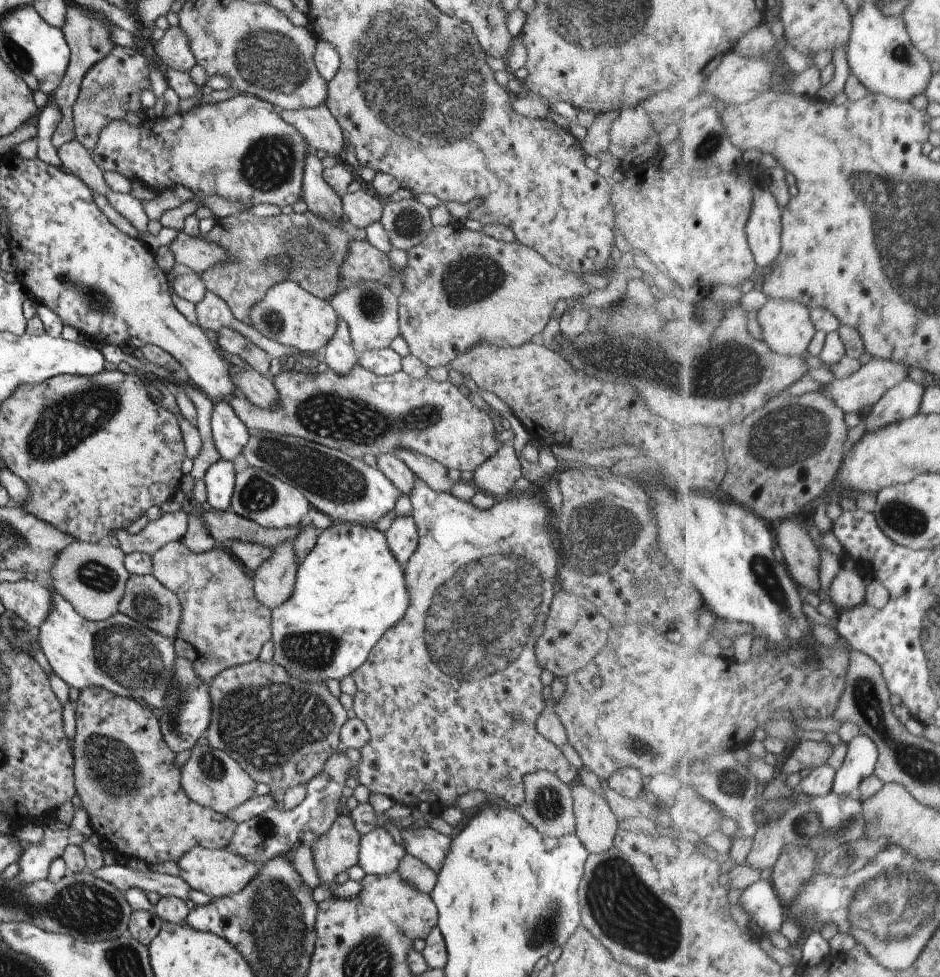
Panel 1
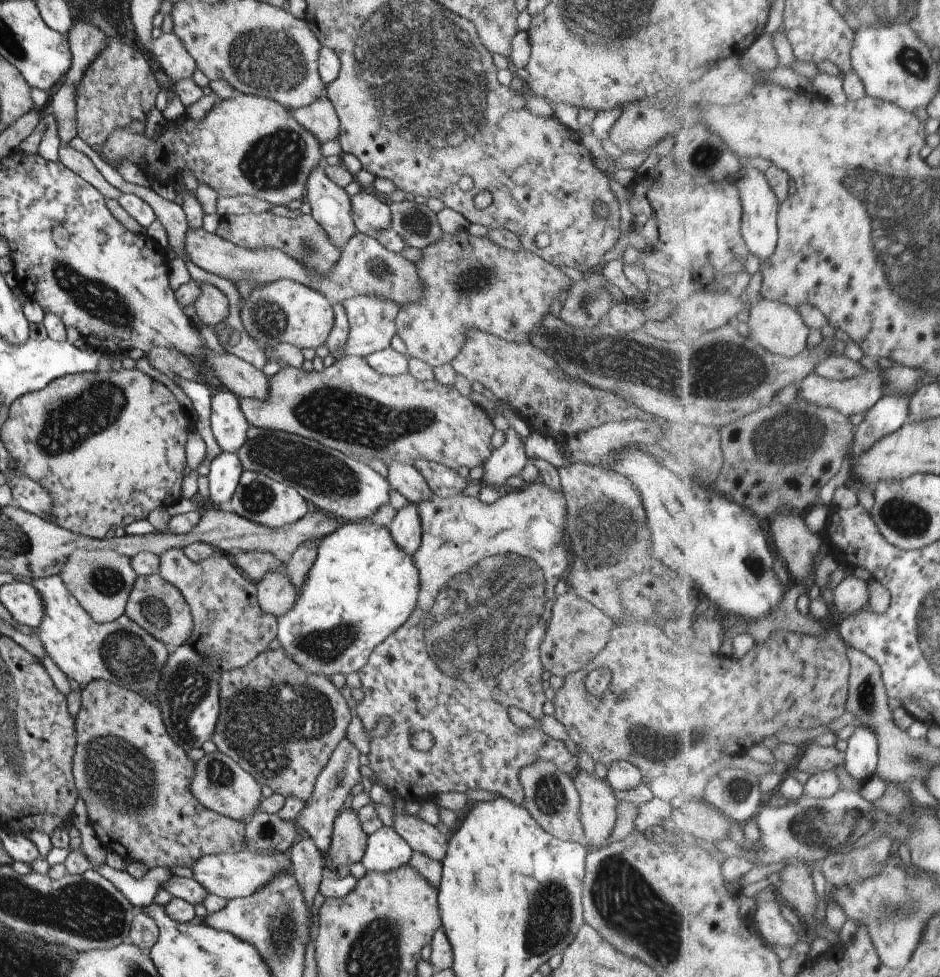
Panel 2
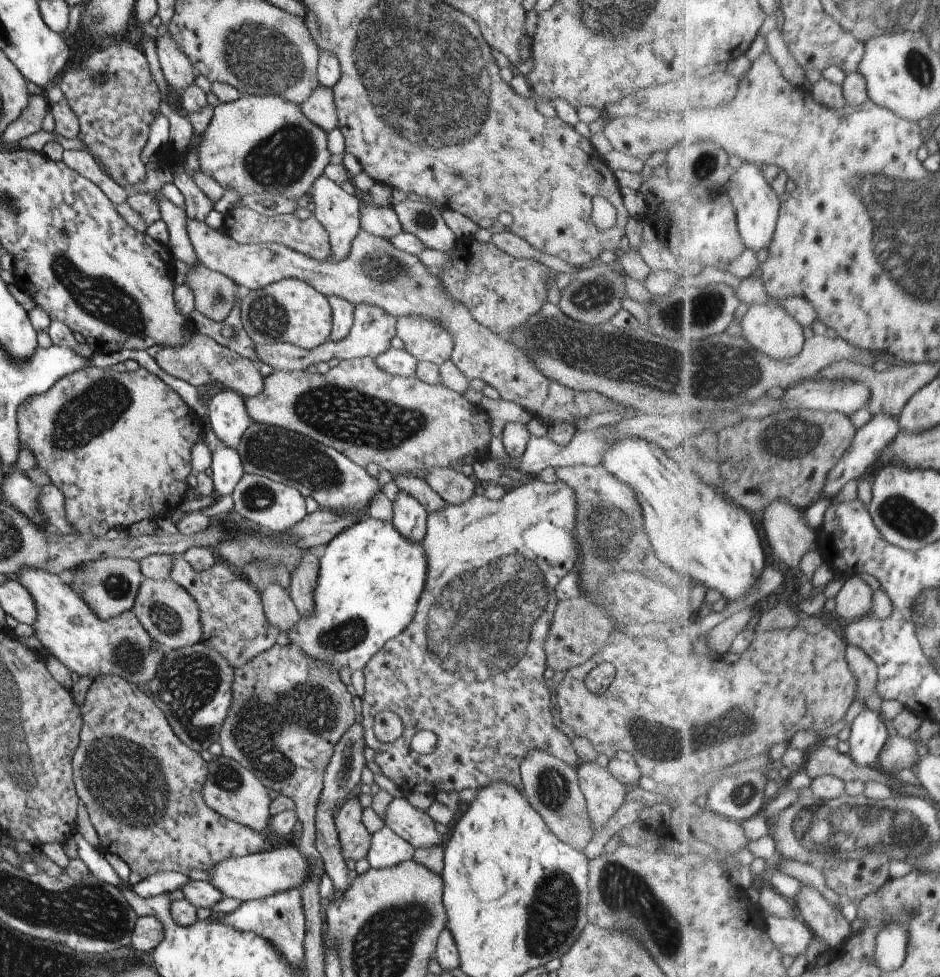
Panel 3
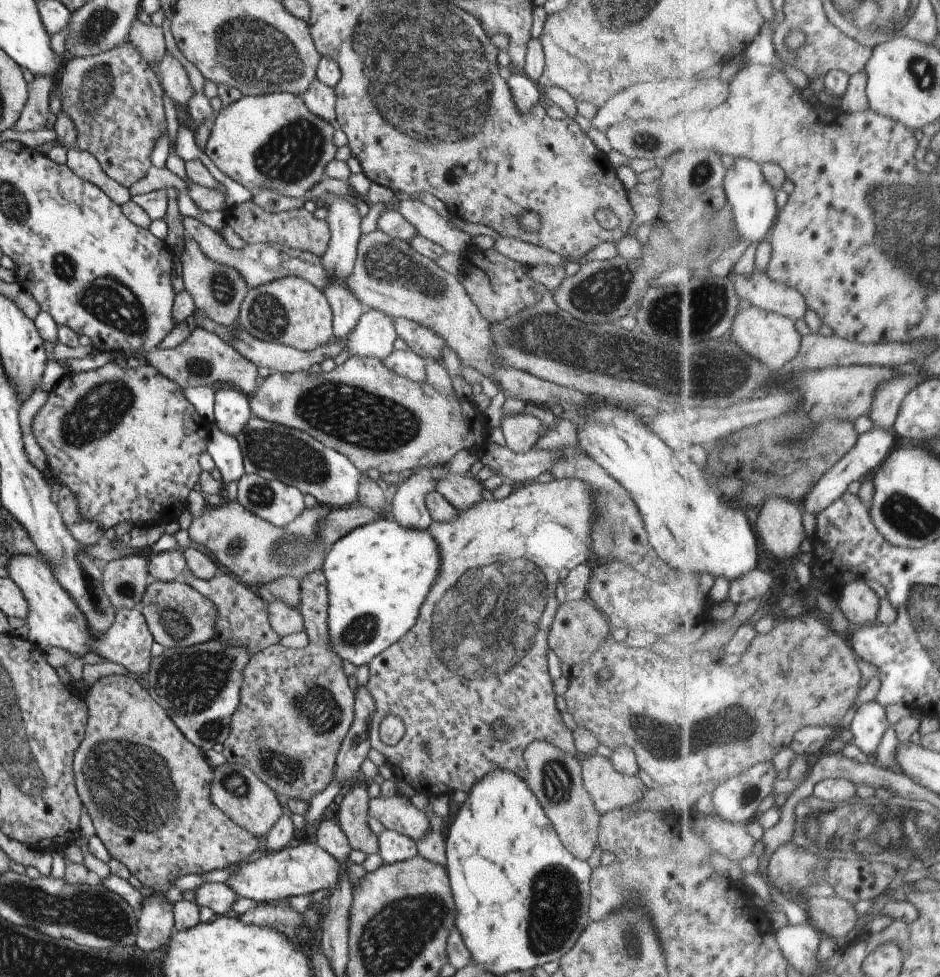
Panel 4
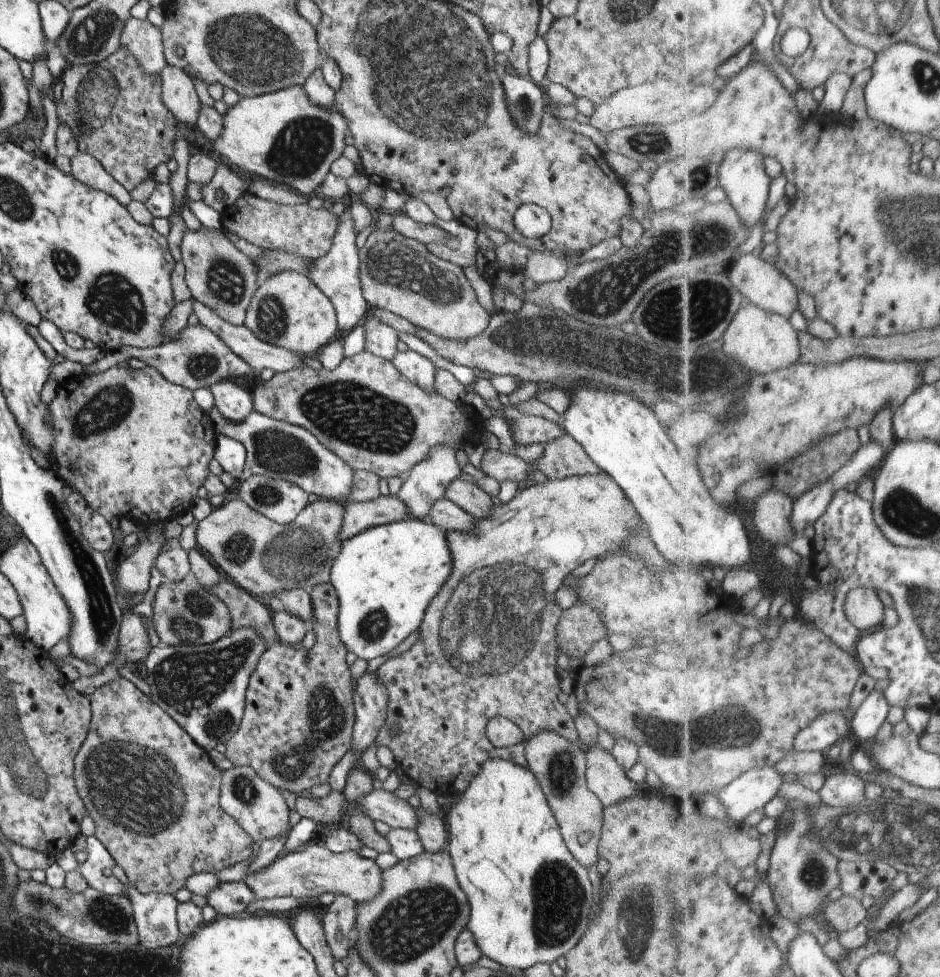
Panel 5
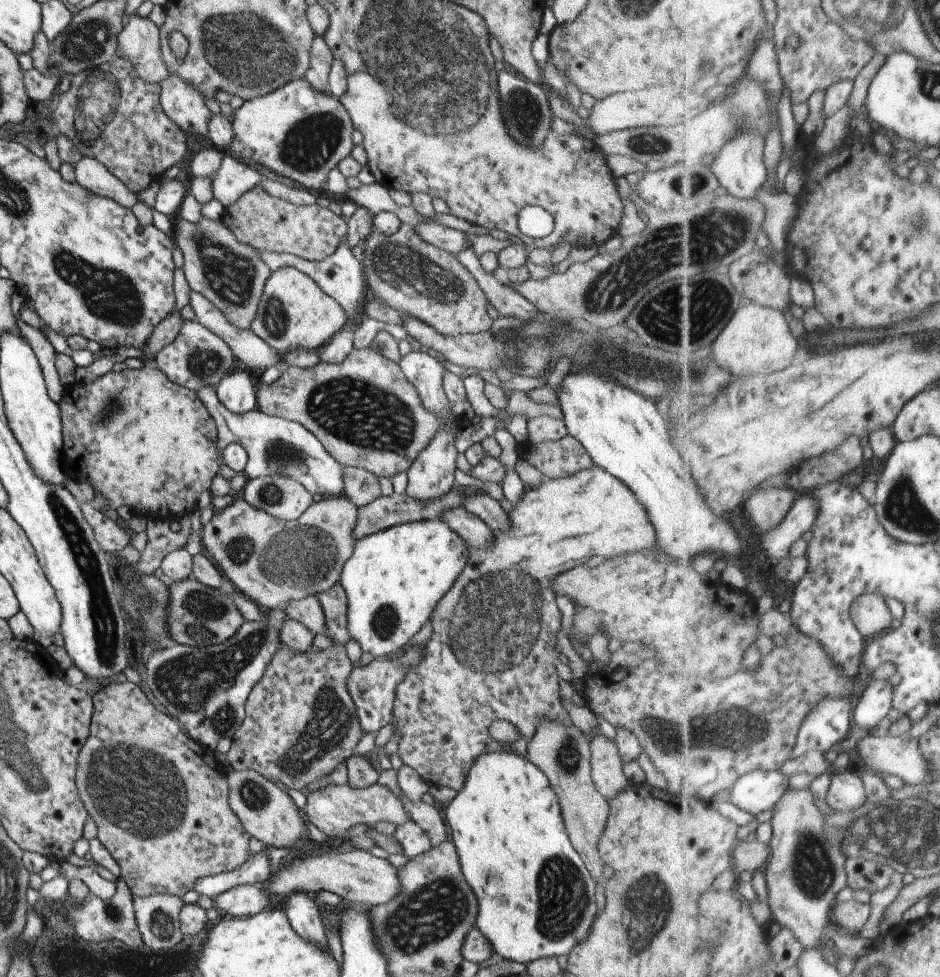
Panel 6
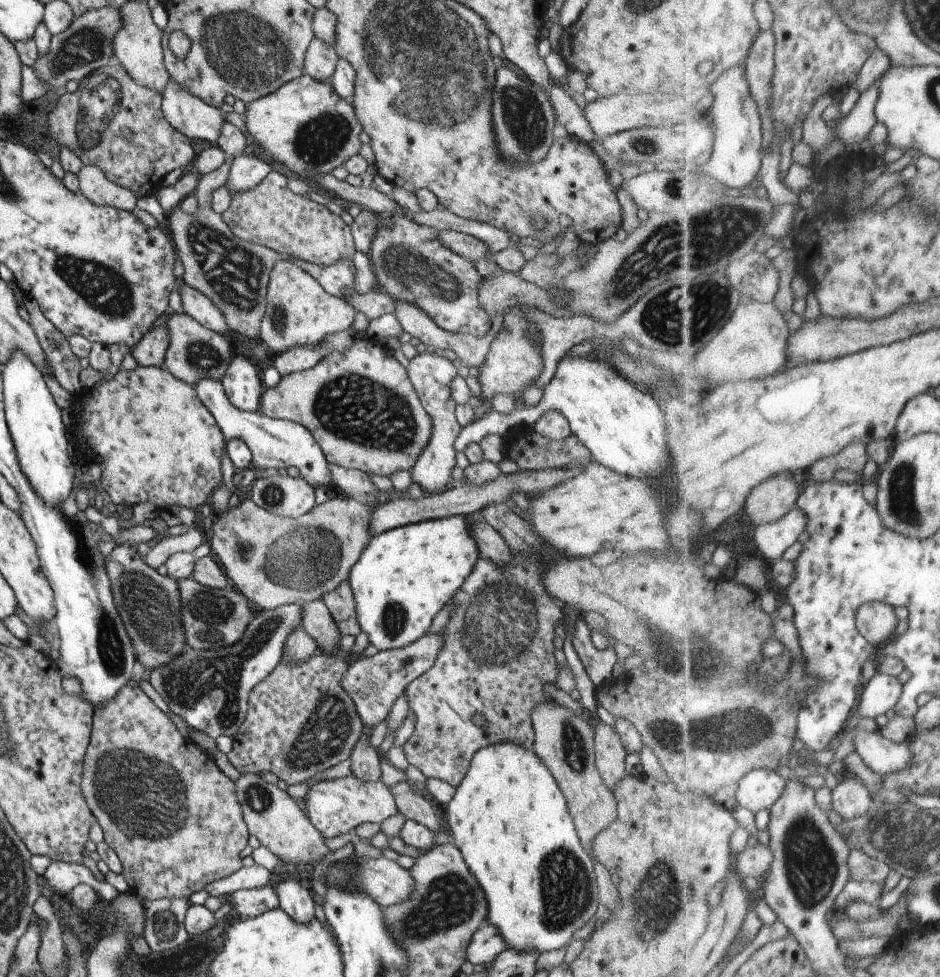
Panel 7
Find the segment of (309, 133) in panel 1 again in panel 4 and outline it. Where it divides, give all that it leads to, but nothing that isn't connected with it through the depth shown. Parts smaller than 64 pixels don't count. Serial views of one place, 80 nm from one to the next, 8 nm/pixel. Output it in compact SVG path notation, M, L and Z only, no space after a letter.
M313 77L302 92L302 99L309 112L333 124L336 120L334 104L336 96L331 87L325 86L317 77Z

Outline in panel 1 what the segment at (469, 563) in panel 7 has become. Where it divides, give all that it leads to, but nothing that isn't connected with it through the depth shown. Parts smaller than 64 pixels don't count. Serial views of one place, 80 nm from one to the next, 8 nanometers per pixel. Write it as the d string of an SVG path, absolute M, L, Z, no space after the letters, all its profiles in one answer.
M333 521L332 524L319 531L314 545L310 548L310 553L301 560L297 565L294 573L294 587L291 596L278 607L270 609L271 617L271 642L273 643L272 660L276 665L282 666L287 675L307 682L323 682L329 678L335 678L338 681L343 676L350 675L356 668L365 662L367 655L373 645L381 638L381 635L392 627L404 614L408 607L408 592L404 581L404 567L402 567L397 559L390 552L385 535L371 525L360 525L355 523L343 523Z

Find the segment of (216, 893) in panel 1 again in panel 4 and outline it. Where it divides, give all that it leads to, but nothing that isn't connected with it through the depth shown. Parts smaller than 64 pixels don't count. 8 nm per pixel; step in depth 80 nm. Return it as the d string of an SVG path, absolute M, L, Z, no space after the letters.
M299 843L294 848L283 848L275 852L264 853L250 864L237 868L227 883L238 896L253 899L256 902L275 901L290 896L313 894L317 890L333 890L340 880L340 869L346 869L351 888L360 882L367 872L362 864L345 859L342 864L327 851L315 843Z

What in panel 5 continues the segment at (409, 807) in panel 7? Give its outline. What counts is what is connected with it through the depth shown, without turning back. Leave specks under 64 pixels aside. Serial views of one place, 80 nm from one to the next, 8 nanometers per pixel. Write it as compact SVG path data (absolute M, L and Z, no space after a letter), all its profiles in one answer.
M420 806L413 810L418 818L415 830L424 851L436 853L445 849L447 836L445 826L439 817L426 812Z

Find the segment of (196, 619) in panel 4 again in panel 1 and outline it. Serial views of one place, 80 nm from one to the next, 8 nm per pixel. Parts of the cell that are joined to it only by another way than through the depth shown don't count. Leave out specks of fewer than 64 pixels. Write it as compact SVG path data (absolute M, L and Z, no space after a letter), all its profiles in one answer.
M129 575L118 604L118 612L173 642L180 623L181 607L177 595L165 588L153 575Z

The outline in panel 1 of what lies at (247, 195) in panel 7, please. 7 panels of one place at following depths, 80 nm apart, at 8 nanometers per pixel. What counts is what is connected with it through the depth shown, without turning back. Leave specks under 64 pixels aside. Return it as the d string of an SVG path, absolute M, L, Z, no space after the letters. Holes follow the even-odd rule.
M309 210L274 217L258 217L243 211L221 217L202 237L221 245L228 252L228 258L221 265L200 273L204 287L220 296L237 320L249 325L250 306L258 303L265 292L279 282L291 280L305 292L322 299L335 294L338 268L348 251L348 244L353 239L363 239L364 232L351 227L343 219L331 225ZM271 257L277 257L280 262L267 263Z

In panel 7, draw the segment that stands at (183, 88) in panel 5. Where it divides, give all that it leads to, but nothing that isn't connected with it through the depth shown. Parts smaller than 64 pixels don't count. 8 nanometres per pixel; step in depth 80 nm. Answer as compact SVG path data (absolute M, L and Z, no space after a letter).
M171 80L167 81L161 96L162 115L173 130L190 141L216 144L220 128L226 122L220 108L201 102Z

